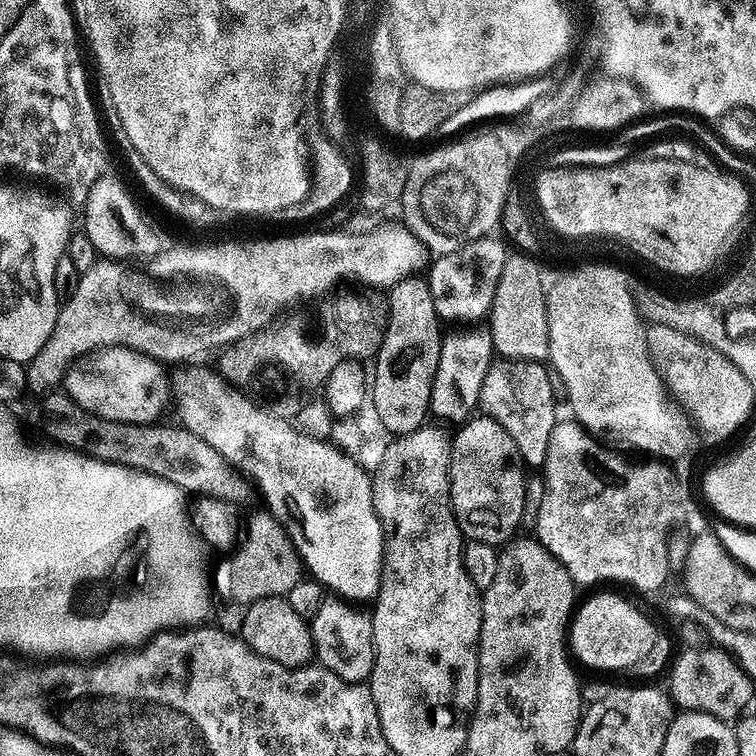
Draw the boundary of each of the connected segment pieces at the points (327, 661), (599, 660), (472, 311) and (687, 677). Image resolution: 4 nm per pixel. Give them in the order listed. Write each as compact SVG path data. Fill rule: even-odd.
M326 598L318 606L318 614L310 622L314 656L323 667L328 668L338 678L351 684L363 684L374 670L374 626L367 611L359 612L359 607L339 598Z
M600 592L582 604L575 609L570 621L571 629L574 632L576 630L576 645L571 645L570 652L577 661L580 659L586 664L592 660L593 666L604 672L616 672L619 668L628 670L634 660L643 658L650 651L650 646L654 646L658 628L630 601L623 600L612 592Z
M492 239L475 240L433 259L436 261L432 269L426 272L426 279L430 286L430 298L434 298L434 310L441 321L449 320L452 324L462 324L458 326L472 326L489 315L491 303L494 302L495 286L506 257L505 241Z
M707 646L700 649L684 648L680 653L671 661L666 672L666 691L677 709L705 712L714 718L729 722L745 715L744 707L752 700L754 682L728 652L723 648Z

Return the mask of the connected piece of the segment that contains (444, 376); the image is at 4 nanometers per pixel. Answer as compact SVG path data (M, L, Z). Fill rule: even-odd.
M474 326L459 332L462 333L450 337L447 335L441 343L438 370L434 370L434 382L428 403L429 413L452 424L451 426L463 424L477 411L482 382L486 382L486 374L494 363L491 334L487 327Z

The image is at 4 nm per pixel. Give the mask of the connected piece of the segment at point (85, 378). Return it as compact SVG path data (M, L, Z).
M103 348L79 357L64 374L62 388L70 399L78 402L82 410L95 416L101 416L114 422L127 424L154 424L161 419L164 411L169 411L172 400L172 386L169 373L164 373L165 367L161 361L148 357L144 353L136 352L130 348Z

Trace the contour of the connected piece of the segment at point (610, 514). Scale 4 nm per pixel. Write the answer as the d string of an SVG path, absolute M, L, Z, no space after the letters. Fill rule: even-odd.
M561 419L550 434L550 446L542 469L546 498L538 510L535 539L572 575L577 585L596 584L599 580L617 580L640 592L656 592L670 579L668 571L668 538L677 527L684 504L680 480L667 463L652 458L648 464L627 468L592 433L575 419Z

